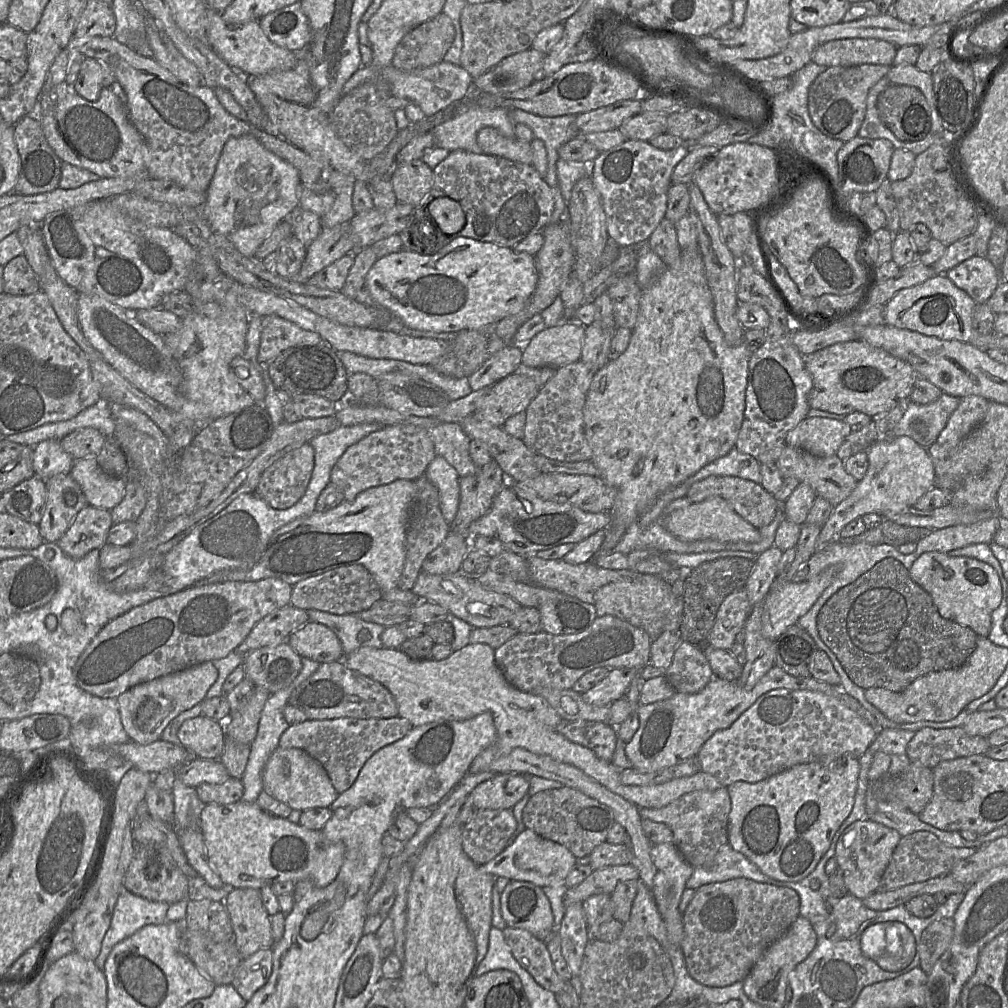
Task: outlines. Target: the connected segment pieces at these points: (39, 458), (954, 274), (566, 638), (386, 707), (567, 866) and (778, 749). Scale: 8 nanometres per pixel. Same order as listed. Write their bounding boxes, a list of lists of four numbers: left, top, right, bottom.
[[33,440,74,480],[946,255,1001,303],[494,615,650,692],[288,660,398,720],[478,829,576,887],[697,688,878,787]]

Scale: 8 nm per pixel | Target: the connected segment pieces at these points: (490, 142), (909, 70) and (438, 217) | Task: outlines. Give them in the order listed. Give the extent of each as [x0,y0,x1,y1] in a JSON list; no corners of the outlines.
[[477,127,532,165],[887,65,937,114],[425,197,465,235]]

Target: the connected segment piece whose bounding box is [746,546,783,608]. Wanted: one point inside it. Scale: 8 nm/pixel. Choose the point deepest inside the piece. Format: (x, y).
(765, 572)

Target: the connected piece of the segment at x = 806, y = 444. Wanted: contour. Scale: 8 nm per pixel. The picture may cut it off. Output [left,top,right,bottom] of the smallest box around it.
[785,417,851,457]

